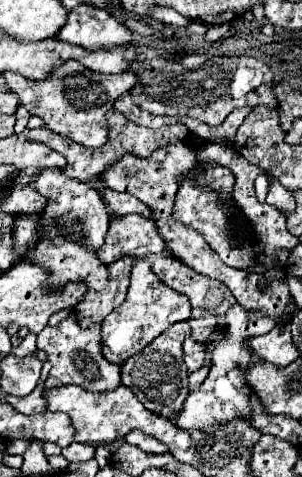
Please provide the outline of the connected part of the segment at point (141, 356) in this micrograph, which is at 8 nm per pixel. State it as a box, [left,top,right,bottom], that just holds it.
[121,322,191,418]

